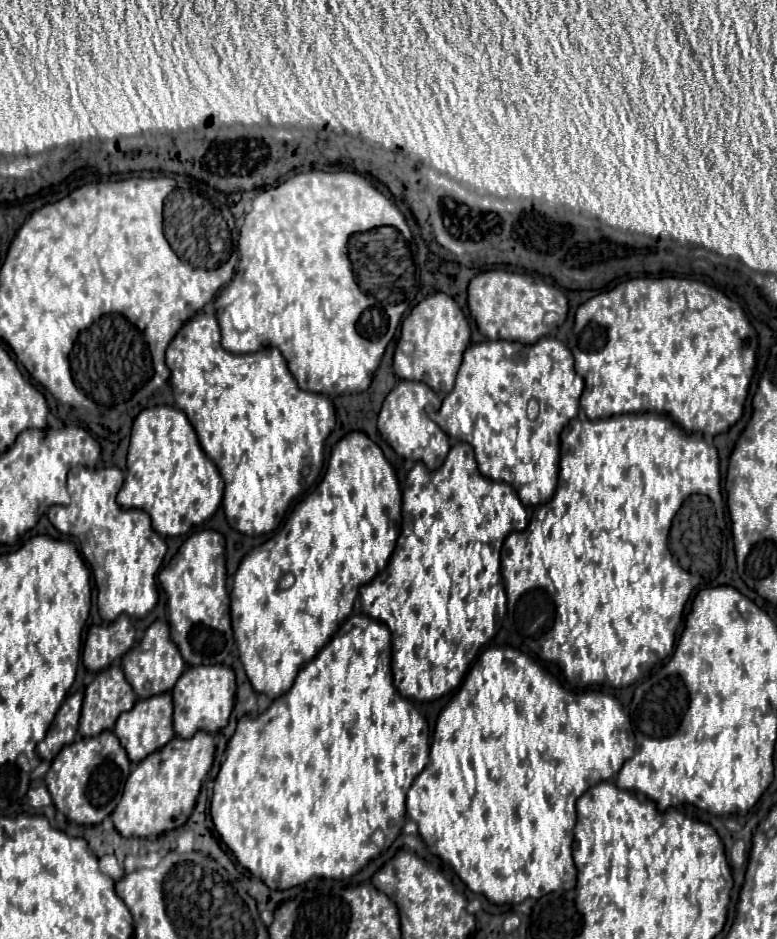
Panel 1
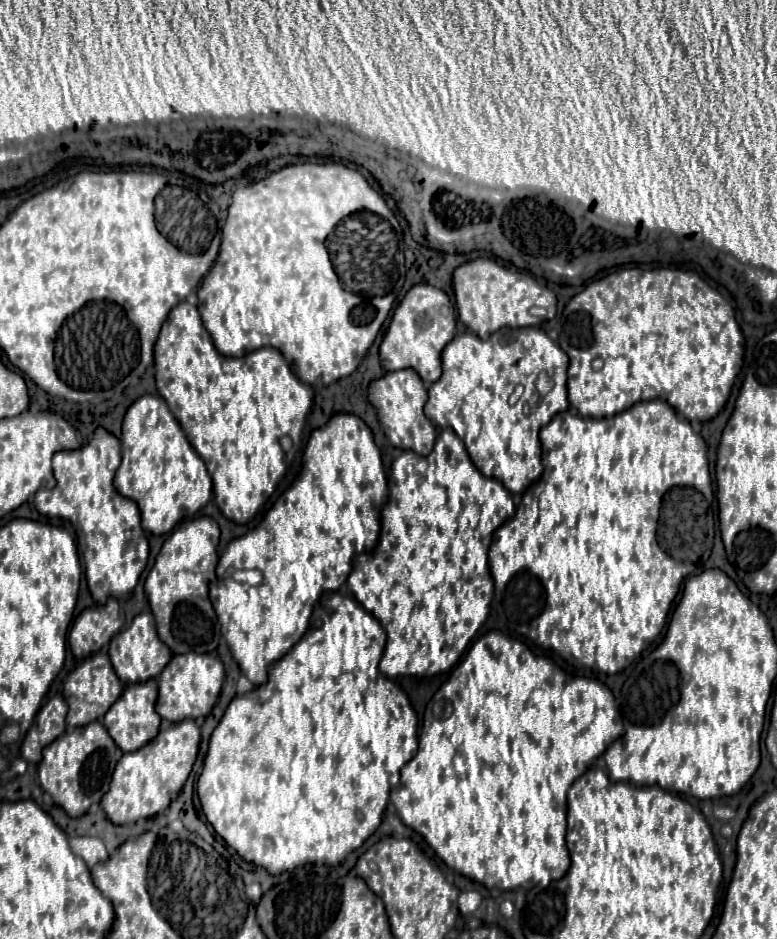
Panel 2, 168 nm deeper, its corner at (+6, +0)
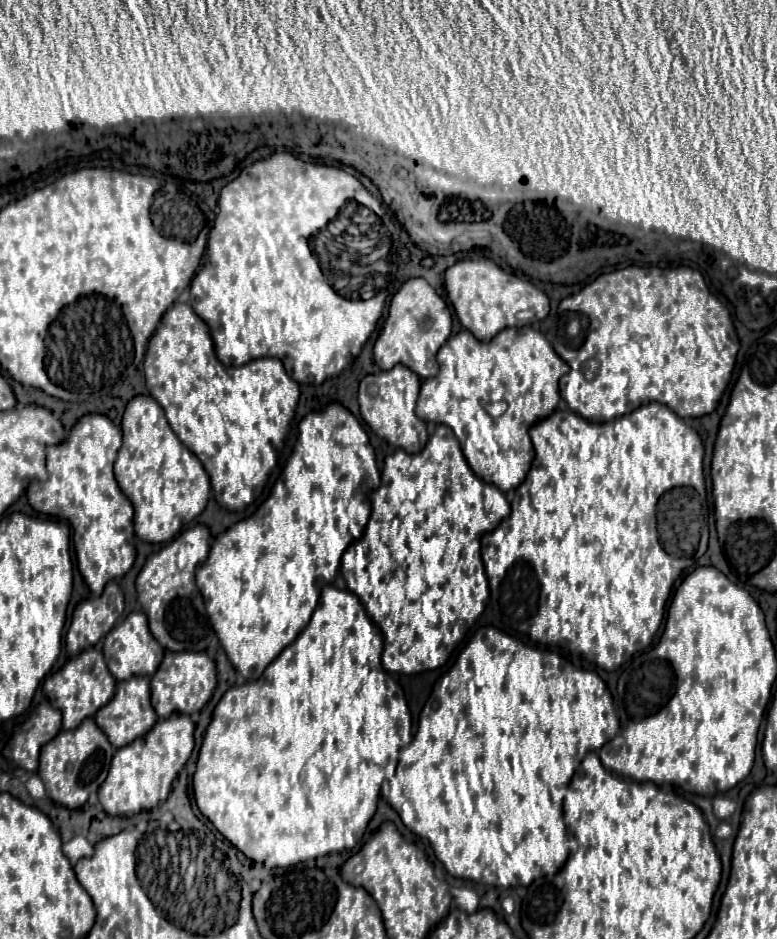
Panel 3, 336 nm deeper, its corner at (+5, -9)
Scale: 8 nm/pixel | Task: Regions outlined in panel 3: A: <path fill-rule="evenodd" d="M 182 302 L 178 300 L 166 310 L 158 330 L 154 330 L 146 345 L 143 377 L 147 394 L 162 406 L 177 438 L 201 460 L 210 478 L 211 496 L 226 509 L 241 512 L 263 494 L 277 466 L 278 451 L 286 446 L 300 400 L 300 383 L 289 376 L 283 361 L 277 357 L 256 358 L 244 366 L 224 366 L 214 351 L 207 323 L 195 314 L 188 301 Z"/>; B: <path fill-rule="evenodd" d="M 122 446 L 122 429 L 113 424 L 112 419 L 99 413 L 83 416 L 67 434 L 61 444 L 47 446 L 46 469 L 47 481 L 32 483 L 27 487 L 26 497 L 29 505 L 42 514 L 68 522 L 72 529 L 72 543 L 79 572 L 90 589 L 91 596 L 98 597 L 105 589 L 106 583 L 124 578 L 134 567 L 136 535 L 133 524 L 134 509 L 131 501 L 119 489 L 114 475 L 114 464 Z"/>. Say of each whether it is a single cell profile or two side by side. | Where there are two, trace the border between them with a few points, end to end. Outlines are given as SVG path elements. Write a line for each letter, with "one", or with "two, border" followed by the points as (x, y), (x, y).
A: one
B: one

